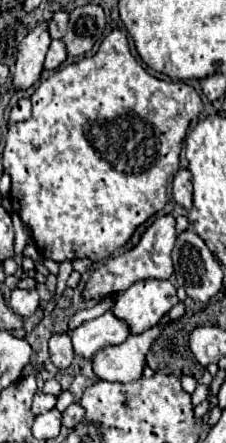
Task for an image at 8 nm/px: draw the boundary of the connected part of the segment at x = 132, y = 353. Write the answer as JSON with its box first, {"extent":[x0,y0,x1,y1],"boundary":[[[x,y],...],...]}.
{"extent":[92,303,184,383],"boundary":[[[178,303],[160,319],[158,325],[146,329],[144,333],[130,335],[128,341],[124,341],[120,345],[100,349],[92,357],[92,369],[94,369],[96,377],[102,381],[114,381],[114,383],[116,381],[130,383],[130,381],[140,379],[142,369],[144,369],[144,357],[146,357],[152,341],[162,333],[162,329],[164,329],[164,325],[168,325],[168,321],[176,321],[182,315],[184,315],[184,303]]]}

